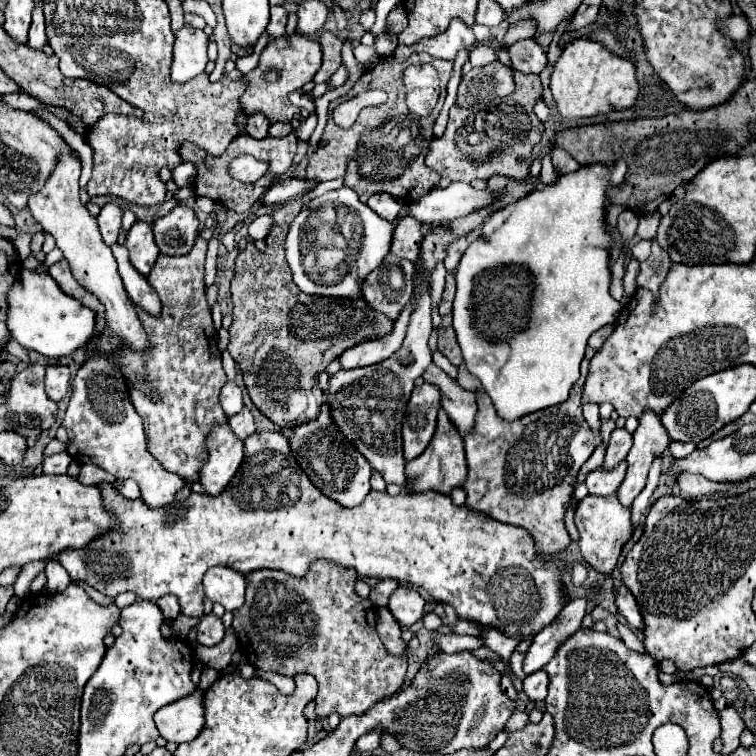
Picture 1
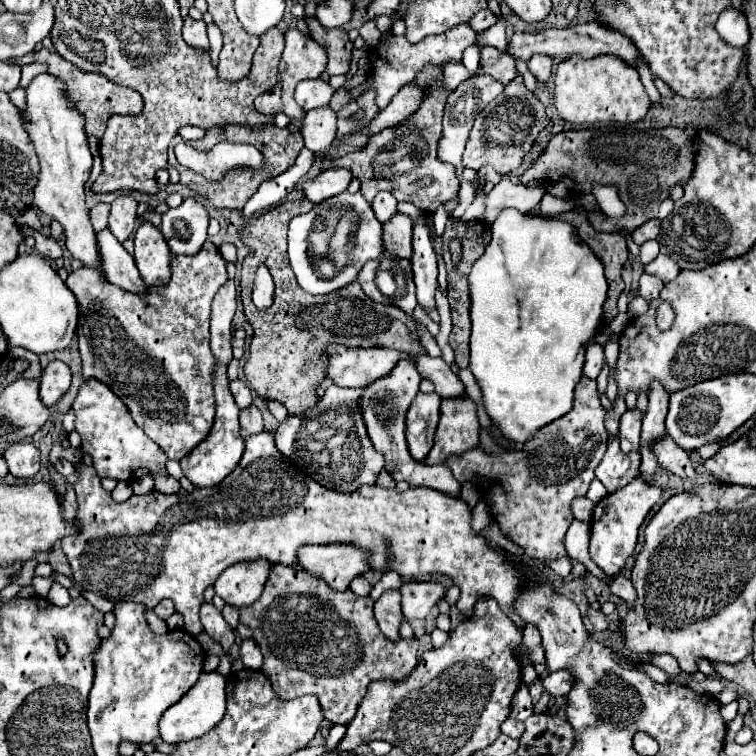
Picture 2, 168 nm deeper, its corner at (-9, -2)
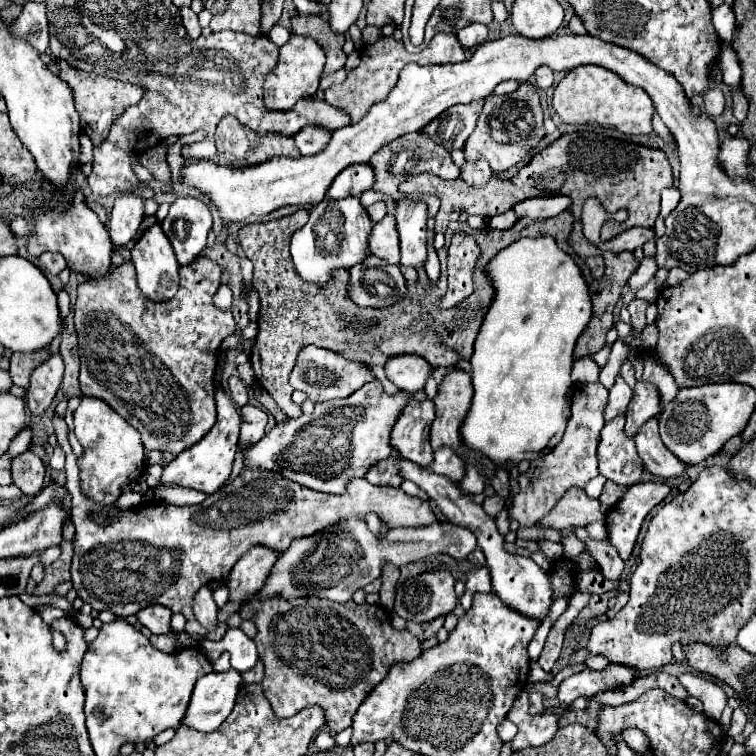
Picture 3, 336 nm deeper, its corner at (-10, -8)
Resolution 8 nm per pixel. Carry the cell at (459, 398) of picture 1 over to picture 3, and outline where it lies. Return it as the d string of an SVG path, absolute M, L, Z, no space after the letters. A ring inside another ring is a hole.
M415 353L395 355L385 363L387 379L405 391L419 391L421 387L425 387L429 369L431 365Z

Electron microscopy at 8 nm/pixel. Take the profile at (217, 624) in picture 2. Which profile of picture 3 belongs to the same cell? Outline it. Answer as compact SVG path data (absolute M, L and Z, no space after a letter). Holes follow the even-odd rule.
M203 585L197 593L195 593L195 599L193 599L193 611L195 611L195 619L207 627L209 631L215 629L217 625L217 605L211 597L211 589L207 585Z

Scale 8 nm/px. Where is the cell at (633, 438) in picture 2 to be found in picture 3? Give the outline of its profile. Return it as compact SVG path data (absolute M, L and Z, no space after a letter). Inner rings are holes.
M637 381L635 389L633 389L633 399L625 413L625 417L627 417L625 433L633 437L645 421L649 421L651 417L657 417L659 413L661 413L659 391L655 391L655 387L651 387L651 383L647 383L647 381Z

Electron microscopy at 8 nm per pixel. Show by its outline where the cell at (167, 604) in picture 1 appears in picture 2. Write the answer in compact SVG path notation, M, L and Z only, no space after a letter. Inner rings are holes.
M164 599L164 601L160 601L160 603L154 607L154 613L156 613L160 619L168 619L174 611L176 611L176 609L174 609L174 603L172 603L170 599Z

